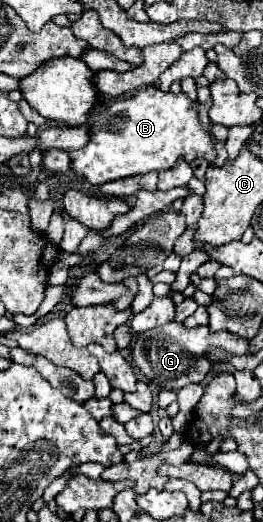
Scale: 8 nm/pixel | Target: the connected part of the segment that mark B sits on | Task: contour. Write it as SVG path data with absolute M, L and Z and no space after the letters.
M148 86L148 88L140 90L138 94L134 94L132 98L118 100L108 110L94 114L90 118L90 126L92 126L90 142L82 150L70 150L72 170L76 174L80 174L82 178L86 178L90 184L100 186L110 180L146 174L150 170L160 172L160 170L176 168L180 158L186 162L194 162L196 158L204 158L206 162L214 162L216 160L216 140L210 130L202 128L198 110L200 110L198 100L190 100L184 92L178 92L178 94L162 92L156 86Z

